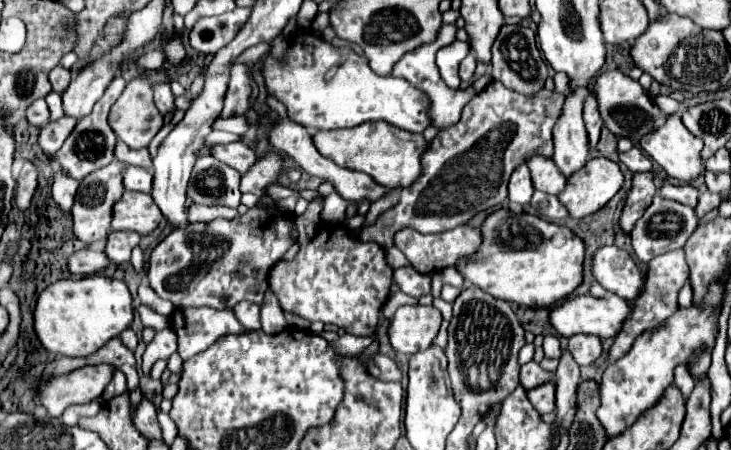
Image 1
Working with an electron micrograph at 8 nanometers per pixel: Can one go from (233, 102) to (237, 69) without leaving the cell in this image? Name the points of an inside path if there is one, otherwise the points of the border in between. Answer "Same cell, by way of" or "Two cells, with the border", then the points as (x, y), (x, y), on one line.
Same cell, by way of (241, 86)

